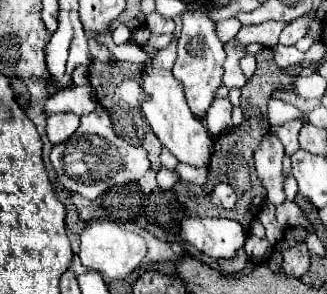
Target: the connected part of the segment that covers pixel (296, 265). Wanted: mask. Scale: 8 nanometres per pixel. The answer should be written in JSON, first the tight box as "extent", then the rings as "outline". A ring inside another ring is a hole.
{"extent":[282,242,310,278],"outline":[[[298,242],[282,252],[282,270],[286,276],[300,278],[302,274],[308,272],[308,266],[310,266],[310,256],[306,242]]]}

